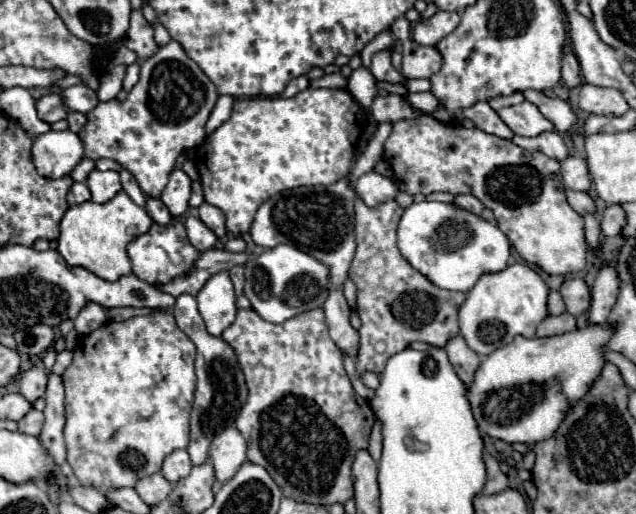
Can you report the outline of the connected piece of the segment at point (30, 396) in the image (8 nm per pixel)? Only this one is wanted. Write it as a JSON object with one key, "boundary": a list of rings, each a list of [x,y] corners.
{"boundary":[[[31,367],[25,373],[21,373],[19,379],[19,393],[27,399],[27,401],[35,401],[39,397],[45,395],[45,387],[47,387],[47,371],[43,367]]]}

